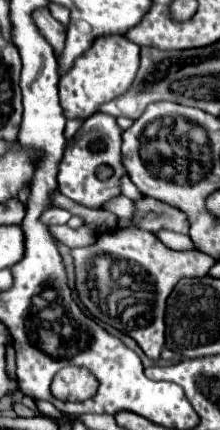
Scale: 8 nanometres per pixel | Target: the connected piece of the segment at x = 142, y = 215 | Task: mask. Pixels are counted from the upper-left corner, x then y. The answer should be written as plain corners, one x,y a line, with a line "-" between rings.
141,195
139,199
133,201
133,205
135,205
133,225
137,225
139,229
145,229
145,231
169,229
175,233
189,231
187,215
165,201
155,201
155,197

